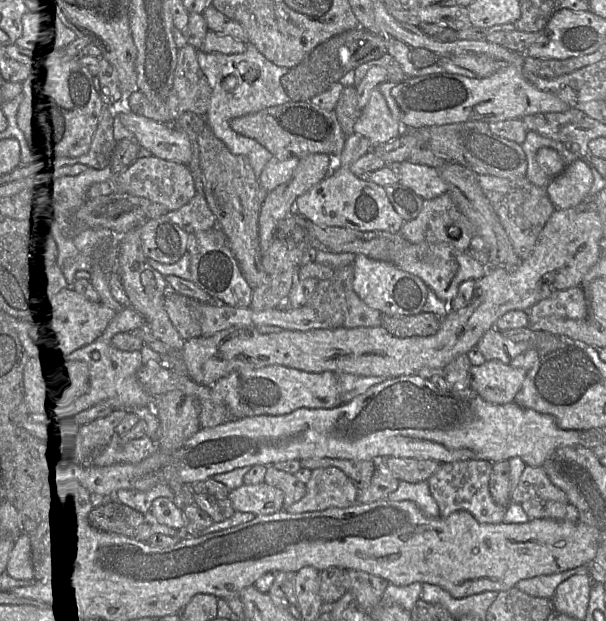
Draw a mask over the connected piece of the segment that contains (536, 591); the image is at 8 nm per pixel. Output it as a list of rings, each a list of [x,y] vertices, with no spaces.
[[[587,565],[576,567],[555,574],[539,575],[520,580],[515,588],[534,597],[553,598],[557,586],[570,576],[575,574],[589,574]]]

